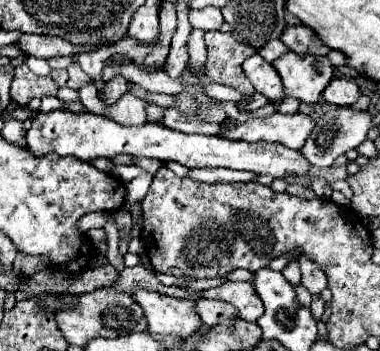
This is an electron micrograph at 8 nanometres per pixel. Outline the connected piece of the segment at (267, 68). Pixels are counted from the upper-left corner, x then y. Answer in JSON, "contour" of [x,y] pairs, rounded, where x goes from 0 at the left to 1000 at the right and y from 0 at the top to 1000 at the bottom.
{"contour":[[[682,151],[661,157],[645,179],[639,179],[639,202],[650,214],[650,225],[666,236],[666,248],[697,271],[708,288],[739,288],[745,282],[745,242],[739,225],[724,202],[724,191],[713,179],[703,179]]]}

